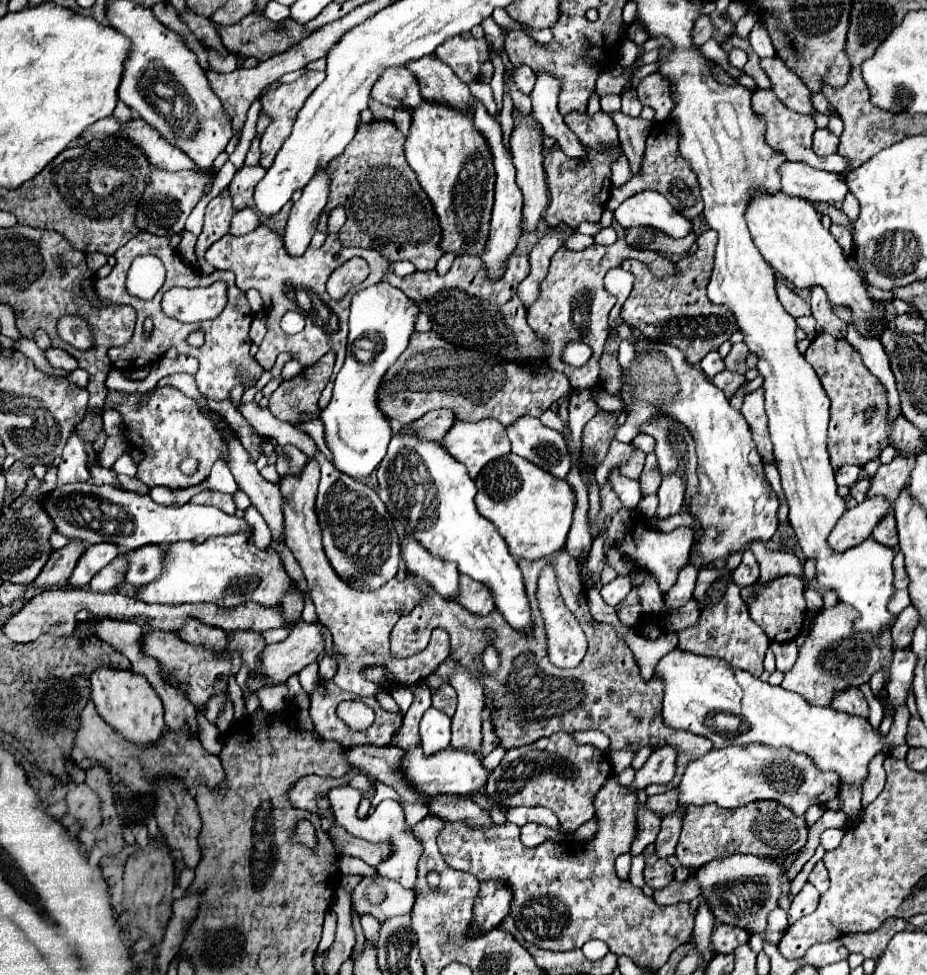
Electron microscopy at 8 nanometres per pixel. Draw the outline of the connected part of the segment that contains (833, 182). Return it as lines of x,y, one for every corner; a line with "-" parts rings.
802,161
784,163
780,173
782,173
782,191
788,195
798,195
822,203
838,203
844,201
848,193
848,185
842,175
814,169

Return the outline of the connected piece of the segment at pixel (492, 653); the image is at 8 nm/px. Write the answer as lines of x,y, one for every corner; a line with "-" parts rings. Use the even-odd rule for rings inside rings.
486,645
484,653
482,653
482,663
484,663
484,667
486,667
490,673
498,671
500,657
498,657
498,649
494,649
494,645

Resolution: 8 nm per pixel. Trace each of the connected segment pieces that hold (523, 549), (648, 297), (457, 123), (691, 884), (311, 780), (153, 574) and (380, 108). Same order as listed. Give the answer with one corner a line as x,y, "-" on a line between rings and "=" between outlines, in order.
508,453
490,461
490,465
478,473
476,487
476,507
480,515
496,525
512,557
542,559
564,547
576,509
576,495
568,481
554,479
544,469
538,469
538,465
=
708,229
698,235
698,251
692,257
684,257
676,261
676,273
664,279
656,279
650,267
642,261
628,259
622,263
624,269
636,275
634,289
626,303
622,305
622,319
636,327
644,337
670,343
684,351
688,363
698,365
706,353
716,351
724,341
730,339
732,333
738,331
738,321
734,321
734,313
726,309
726,305
714,305
706,297
706,285
710,281
712,263
714,263
714,245
718,243
718,235
=
424,101
420,107
414,109
412,129
410,135
406,137
404,151
410,169
416,173
418,183
422,185
430,203
434,205
434,213
438,215
438,223
442,229
442,239
438,243
440,249
444,253
458,253
458,257
462,255
480,257
480,253
484,253
490,229
490,213
494,203
494,167
484,137
472,127
472,117
468,113
=
674,881
672,885
668,885
660,891
654,891
654,901
658,905
672,905
672,903
680,903
680,901
690,901
698,895
700,895
700,889
698,889
696,881
688,881
688,883
=
352,767
350,773
346,773
340,778
332,777
319,777
318,775
306,775
306,777
300,777
290,789
288,789
288,801
292,803
292,807
298,807
298,809
308,809
308,811
314,811
314,813
320,818
322,829
328,831
332,825
332,819
330,817
324,817
318,809
316,809
316,793
326,793
328,789
332,789
338,786
345,786
345,781
352,779
354,775
358,775
360,769
358,767
=
146,545
146,549
134,549
134,553
122,553
126,559
124,583
138,589
156,581
162,575
162,553
166,553
166,545
=
370,101
370,111
374,113
374,119
392,119
394,117
394,107
388,107
388,105
382,105
378,101

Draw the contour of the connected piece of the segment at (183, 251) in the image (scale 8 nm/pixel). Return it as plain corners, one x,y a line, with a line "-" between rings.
186,229
180,233
182,235
182,241
178,245
178,255
182,257
184,263
190,263
190,265
196,265
196,257
194,257
194,243
196,243
196,237
192,233
188,233

